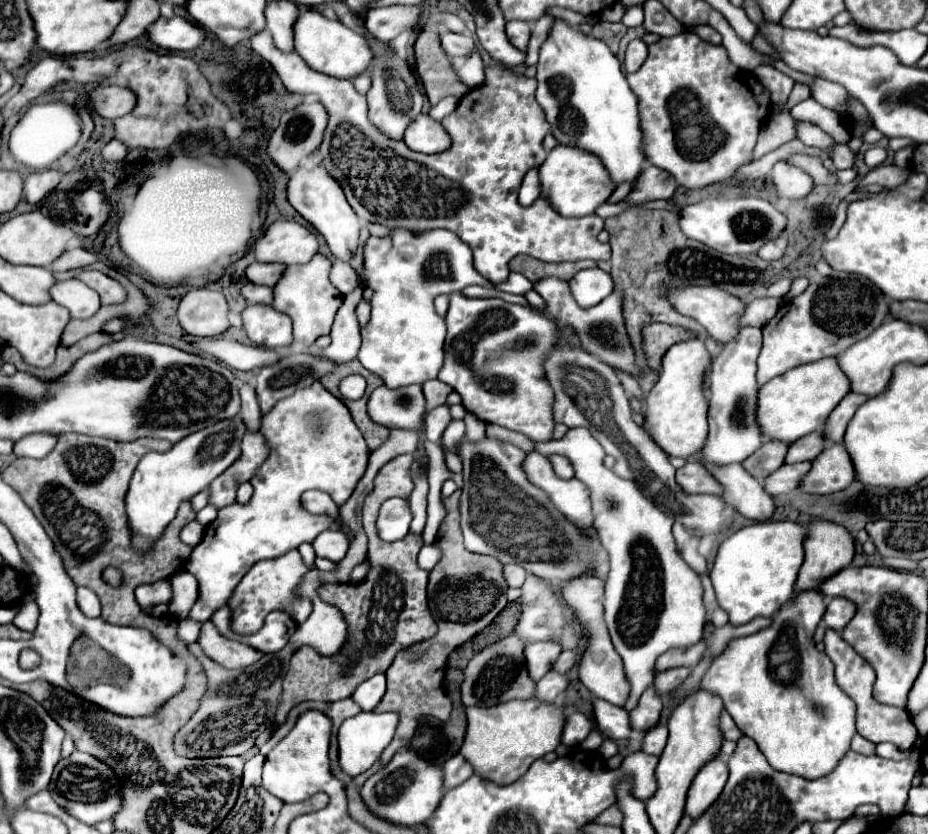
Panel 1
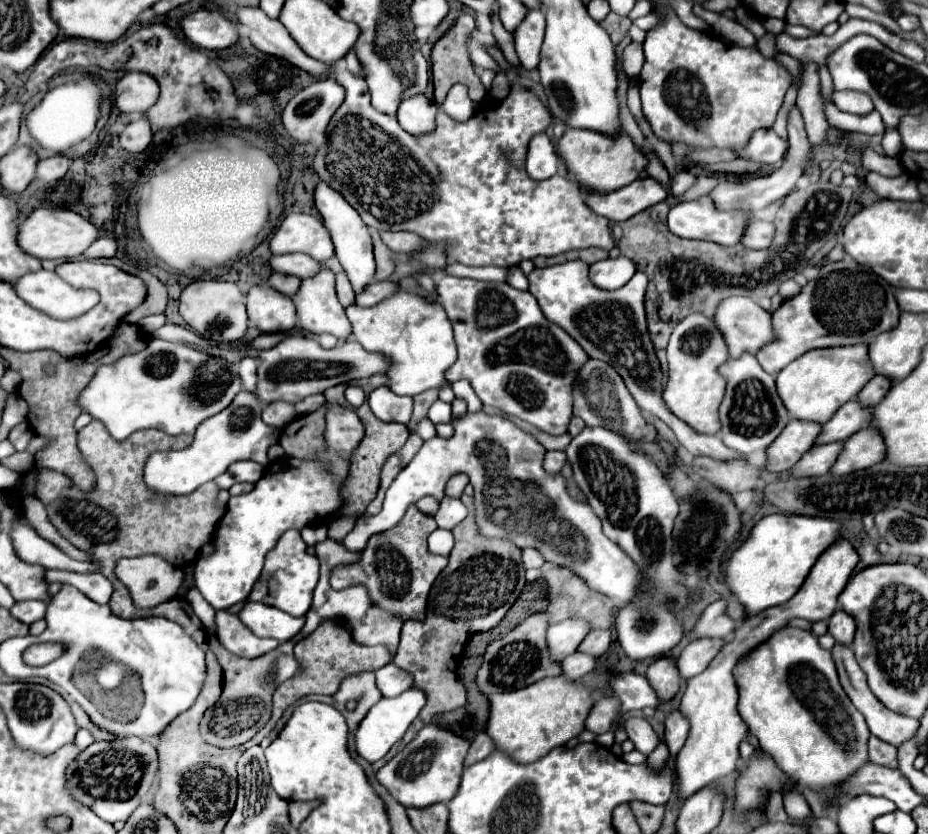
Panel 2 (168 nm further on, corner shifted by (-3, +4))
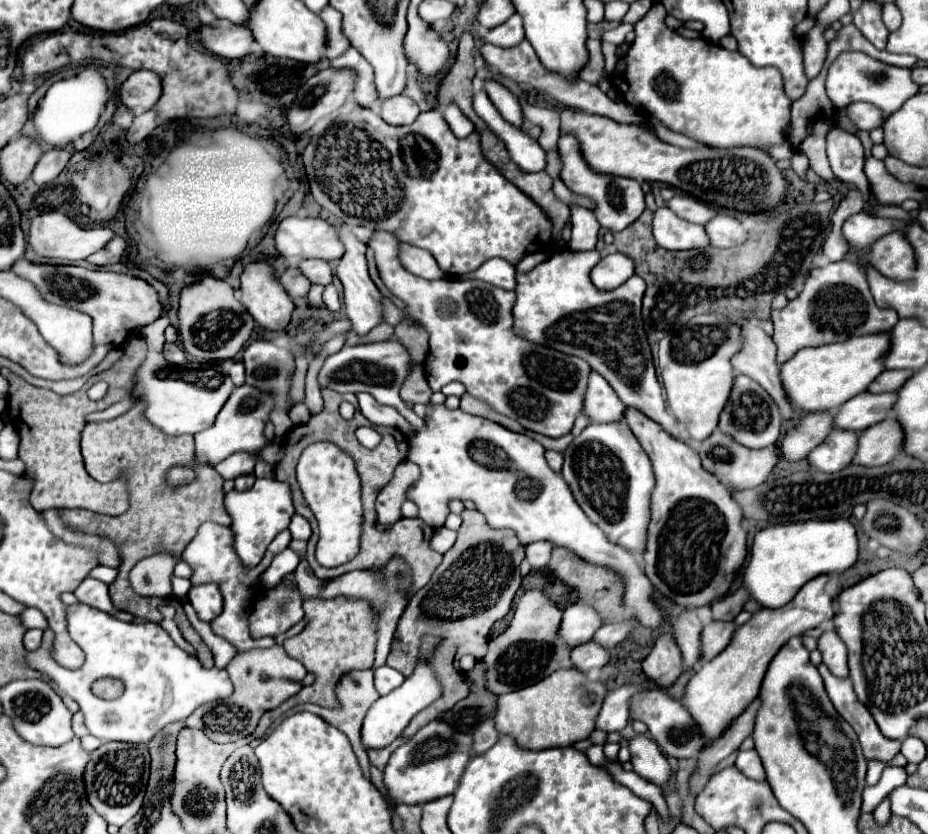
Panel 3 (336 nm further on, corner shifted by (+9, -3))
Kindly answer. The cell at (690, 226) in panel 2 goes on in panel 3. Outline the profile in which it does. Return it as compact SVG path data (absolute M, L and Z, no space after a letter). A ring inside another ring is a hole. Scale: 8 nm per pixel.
M659 208L655 212L653 236L655 242L667 250L691 250L709 246L707 232L703 226L685 222L683 218L675 216L669 208Z

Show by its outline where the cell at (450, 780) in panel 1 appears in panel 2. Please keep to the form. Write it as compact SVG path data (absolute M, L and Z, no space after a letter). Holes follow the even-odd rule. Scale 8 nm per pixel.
M481 731L481 733L475 737L475 741L473 741L473 745L471 745L469 753L467 753L465 767L473 765L473 763L477 763L477 761L481 761L481 759L485 759L485 757L487 757L489 753L493 753L493 751L495 751L493 739L491 739L485 731Z

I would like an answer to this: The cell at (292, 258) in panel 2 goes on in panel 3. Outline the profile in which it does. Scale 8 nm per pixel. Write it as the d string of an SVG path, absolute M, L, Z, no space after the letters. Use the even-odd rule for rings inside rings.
M303 260L297 264L297 270L303 272L303 276L307 276L311 284L327 286L333 278L333 270L325 260Z

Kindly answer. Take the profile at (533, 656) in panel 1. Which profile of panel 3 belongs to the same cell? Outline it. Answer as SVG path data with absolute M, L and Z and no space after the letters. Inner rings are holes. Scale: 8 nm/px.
M571 604L563 612L563 620L559 624L559 638L569 648L575 648L579 644L589 642L599 626L601 626L599 614L591 606Z

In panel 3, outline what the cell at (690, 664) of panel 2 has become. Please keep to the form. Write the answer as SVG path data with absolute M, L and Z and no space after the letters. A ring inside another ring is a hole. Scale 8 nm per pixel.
M711 622L701 630L701 662L711 660L717 656L731 640L735 630L733 622Z

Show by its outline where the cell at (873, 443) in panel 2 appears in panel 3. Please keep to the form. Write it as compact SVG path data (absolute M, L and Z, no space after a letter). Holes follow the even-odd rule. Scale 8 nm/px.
M887 418L859 434L857 452L851 464L859 466L883 466L901 452L903 430L897 420Z

